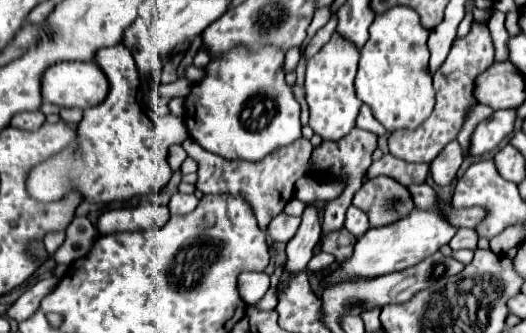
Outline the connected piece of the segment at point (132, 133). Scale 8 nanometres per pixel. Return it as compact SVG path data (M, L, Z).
M123 44L99 50L95 62L105 70L111 84L109 96L103 104L83 112L75 142L69 148L29 170L25 184L29 196L37 202L57 202L69 192L81 194L83 202L89 204L127 202L133 196L161 192L173 174L167 164L167 150L171 144L181 144L187 138L183 120L169 114L167 124L163 118L157 126L153 120L143 118L137 98L141 84L139 72L131 52Z

